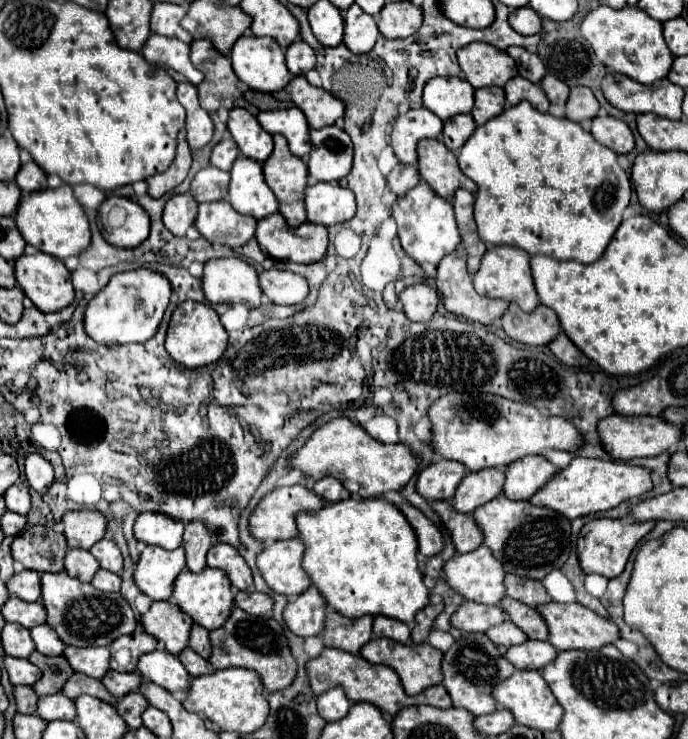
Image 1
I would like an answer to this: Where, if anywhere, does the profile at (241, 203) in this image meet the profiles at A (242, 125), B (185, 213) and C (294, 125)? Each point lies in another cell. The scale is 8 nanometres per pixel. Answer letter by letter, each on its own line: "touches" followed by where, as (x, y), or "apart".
A: touches (251, 158)
B: apart
C: apart

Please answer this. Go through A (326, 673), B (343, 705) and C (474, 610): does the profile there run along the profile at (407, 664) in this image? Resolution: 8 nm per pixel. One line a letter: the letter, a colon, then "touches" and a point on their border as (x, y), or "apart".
A: touches (398, 676)
B: apart
C: apart

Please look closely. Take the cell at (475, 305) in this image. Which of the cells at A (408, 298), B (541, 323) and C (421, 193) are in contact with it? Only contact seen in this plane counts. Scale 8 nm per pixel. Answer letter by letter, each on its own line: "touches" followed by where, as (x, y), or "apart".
A: touches (438, 293)
B: touches (504, 312)
C: touches (449, 253)

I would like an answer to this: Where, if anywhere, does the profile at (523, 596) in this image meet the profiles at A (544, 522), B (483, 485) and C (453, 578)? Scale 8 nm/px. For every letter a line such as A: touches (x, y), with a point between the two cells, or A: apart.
A: touches (523, 576)
B: apart
C: touches (503, 584)

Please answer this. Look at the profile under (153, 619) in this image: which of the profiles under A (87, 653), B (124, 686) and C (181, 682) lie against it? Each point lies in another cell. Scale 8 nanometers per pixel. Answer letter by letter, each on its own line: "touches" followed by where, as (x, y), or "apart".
A: apart
B: apart
C: touches (170, 652)

